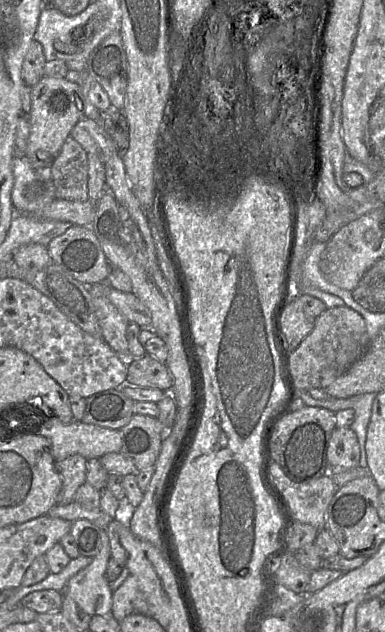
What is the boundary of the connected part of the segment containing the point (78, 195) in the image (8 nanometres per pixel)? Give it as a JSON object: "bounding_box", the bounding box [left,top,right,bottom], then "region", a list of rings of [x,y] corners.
{"bounding_box":[51,136,88,201],"region":[[[69,136],[51,166],[51,179],[55,186],[56,198],[87,201],[88,153]]]}

